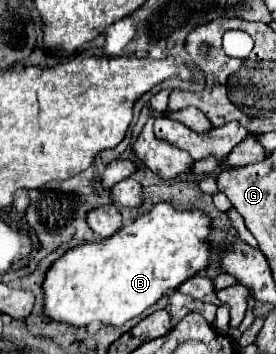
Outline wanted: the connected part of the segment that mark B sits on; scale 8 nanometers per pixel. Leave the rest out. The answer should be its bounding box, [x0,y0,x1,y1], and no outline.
[43,203,213,327]

